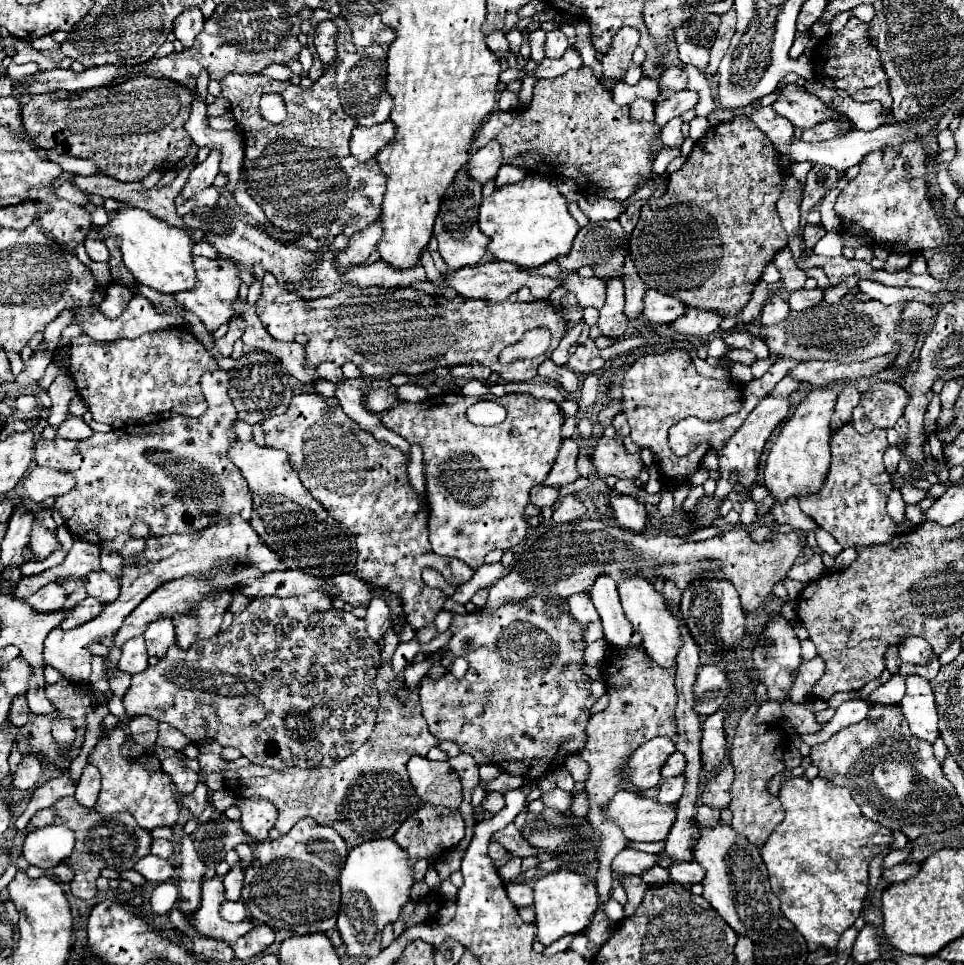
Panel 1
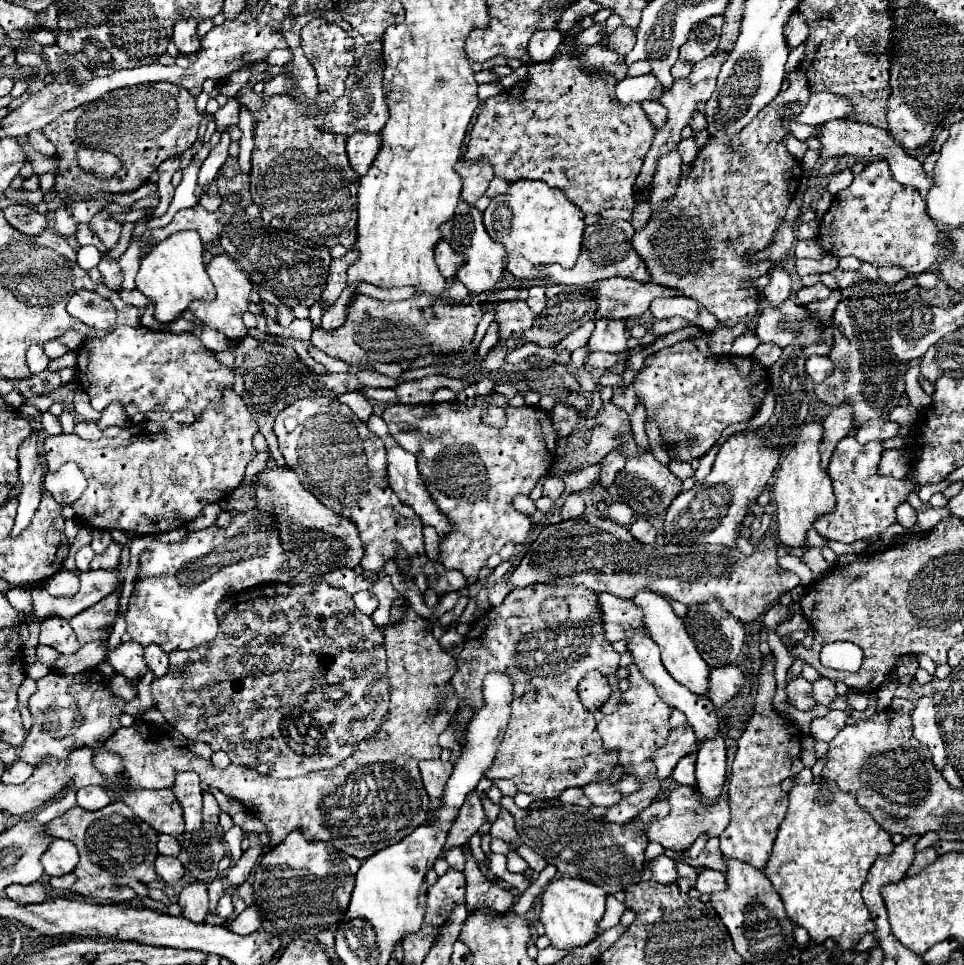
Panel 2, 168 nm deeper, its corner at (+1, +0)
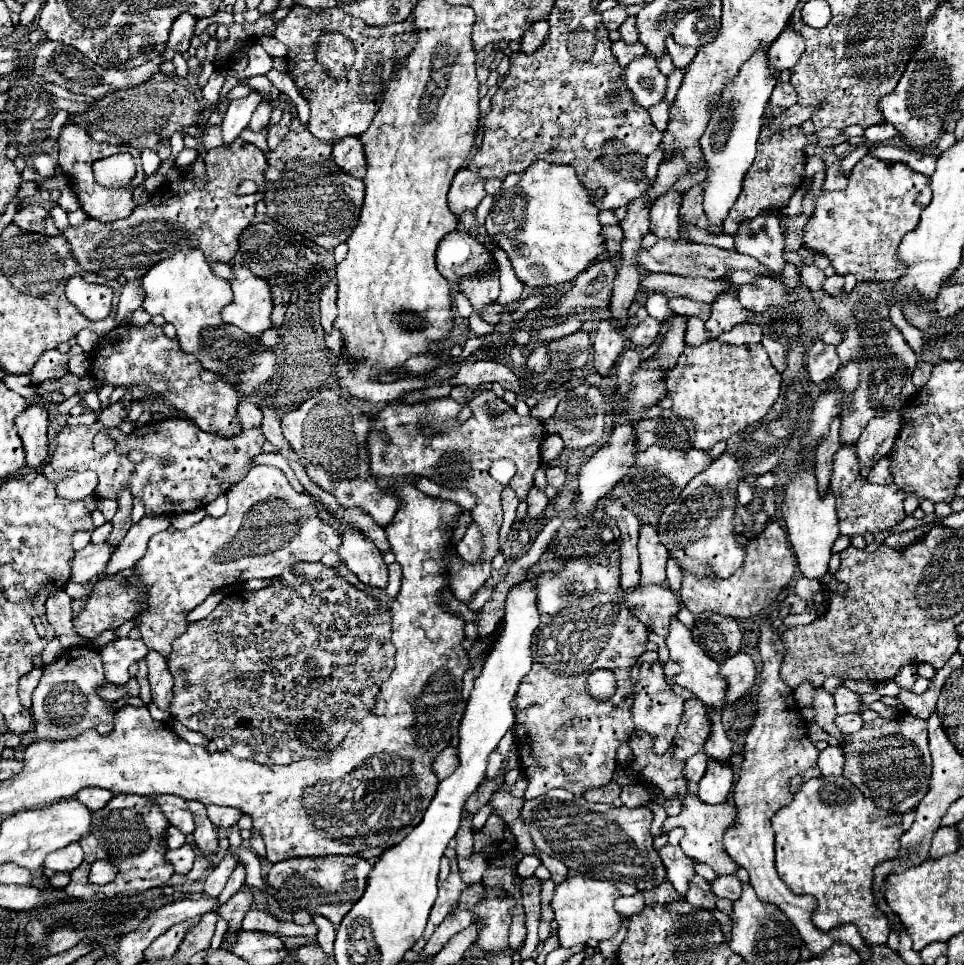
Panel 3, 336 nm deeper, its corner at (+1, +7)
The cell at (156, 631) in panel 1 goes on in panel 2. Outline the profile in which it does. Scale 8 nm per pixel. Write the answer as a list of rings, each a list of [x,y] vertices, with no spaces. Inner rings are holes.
[[[151,643],[145,647],[145,661],[147,661],[147,667],[155,673],[155,677],[161,677],[167,673],[169,657],[157,643]]]

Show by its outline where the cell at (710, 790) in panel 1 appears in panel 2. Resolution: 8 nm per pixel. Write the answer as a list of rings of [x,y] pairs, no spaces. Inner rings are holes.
[[[677,785],[669,793],[669,803],[671,803],[671,811],[669,811],[667,817],[653,819],[651,823],[643,825],[643,831],[645,831],[647,839],[653,841],[653,843],[659,843],[659,845],[663,845],[667,849],[687,851],[691,847],[691,843],[701,833],[707,833],[709,837],[717,837],[717,835],[723,833],[723,829],[729,823],[729,801],[725,797],[719,797],[715,801],[715,805],[703,805],[703,803],[699,803],[699,797],[697,797],[693,787]]]

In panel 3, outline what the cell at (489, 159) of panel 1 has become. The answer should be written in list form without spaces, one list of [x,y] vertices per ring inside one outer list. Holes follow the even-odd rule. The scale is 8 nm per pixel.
[[[459,170],[453,178],[451,190],[449,190],[449,208],[455,216],[461,216],[463,212],[475,212],[479,202],[485,198],[485,180],[471,172],[471,170]]]

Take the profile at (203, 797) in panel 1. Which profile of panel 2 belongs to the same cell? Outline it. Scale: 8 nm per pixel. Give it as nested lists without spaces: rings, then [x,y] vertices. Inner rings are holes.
[[[203,793],[203,821],[217,823],[219,817],[219,805],[211,793]]]

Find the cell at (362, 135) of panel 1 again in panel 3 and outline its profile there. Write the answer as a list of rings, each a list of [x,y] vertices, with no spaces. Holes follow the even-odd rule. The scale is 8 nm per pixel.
[[[349,136],[335,142],[331,158],[341,168],[341,172],[353,174],[355,178],[365,176],[365,154],[363,154],[363,144],[359,142],[357,136]]]

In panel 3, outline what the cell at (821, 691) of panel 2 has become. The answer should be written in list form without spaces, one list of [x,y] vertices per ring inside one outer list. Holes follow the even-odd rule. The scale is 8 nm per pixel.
[[[845,686],[837,688],[837,692],[835,692],[835,706],[837,706],[839,714],[849,714],[849,712],[859,712],[861,714],[861,712],[867,710],[865,704],[861,702],[861,696],[851,692]]]

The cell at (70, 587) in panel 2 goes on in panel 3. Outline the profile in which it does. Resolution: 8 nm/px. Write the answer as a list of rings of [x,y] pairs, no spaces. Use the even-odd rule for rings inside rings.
[[[107,542],[89,544],[85,550],[75,552],[75,558],[71,562],[71,580],[83,584],[95,576],[101,576],[107,568],[111,552],[115,552],[115,546]]]

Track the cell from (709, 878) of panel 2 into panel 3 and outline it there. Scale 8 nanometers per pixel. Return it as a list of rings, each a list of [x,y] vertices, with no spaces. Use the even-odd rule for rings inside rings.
[[[735,874],[719,876],[715,882],[711,882],[711,890],[719,898],[727,898],[729,902],[735,902],[741,896],[741,882],[739,882],[739,878]]]

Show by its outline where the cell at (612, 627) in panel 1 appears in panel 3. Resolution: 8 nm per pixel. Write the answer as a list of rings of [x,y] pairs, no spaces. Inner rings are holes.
[[[711,710],[709,714],[711,714],[713,730],[711,730],[711,736],[709,736],[703,752],[705,752],[709,758],[713,758],[713,760],[717,760],[717,762],[721,762],[721,764],[727,764],[733,752],[731,752],[731,742],[729,742],[729,738],[725,736],[723,726],[721,726],[721,714],[715,712],[715,710]]]

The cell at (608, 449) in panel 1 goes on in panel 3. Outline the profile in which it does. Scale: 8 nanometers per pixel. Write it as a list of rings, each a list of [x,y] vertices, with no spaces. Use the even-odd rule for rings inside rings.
[[[651,446],[645,452],[637,454],[637,462],[629,468],[627,476],[615,488],[613,494],[619,496],[617,500],[627,510],[631,510],[639,518],[641,524],[657,524],[659,516],[663,514],[663,508],[667,508],[667,504],[675,502],[679,498],[679,494],[683,492],[683,488],[687,486],[687,482],[695,474],[709,468],[711,462],[713,462],[713,458],[705,450],[689,448],[689,450],[681,452],[681,450],[667,450],[667,448]]]

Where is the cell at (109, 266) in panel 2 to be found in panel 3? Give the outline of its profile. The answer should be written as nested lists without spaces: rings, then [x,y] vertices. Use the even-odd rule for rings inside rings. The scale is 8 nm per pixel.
[[[235,138],[229,146],[219,146],[219,148],[207,150],[203,156],[203,162],[205,162],[205,176],[207,176],[205,184],[195,184],[193,178],[187,172],[183,172],[183,176],[177,176],[175,180],[161,184],[159,186],[161,190],[155,190],[145,204],[141,204],[133,210],[133,214],[129,218],[115,220],[109,224],[87,218],[85,224],[81,224],[77,228],[69,226],[63,232],[63,236],[67,238],[67,244],[82,269],[102,275],[107,280],[116,279],[118,276],[123,276],[127,280],[139,280],[139,278],[143,278],[143,272],[147,272],[147,268],[151,268],[151,264],[157,264],[159,260],[165,260],[167,256],[173,256],[175,252],[187,252],[187,248],[199,248],[207,256],[209,264],[231,262],[235,258],[235,254],[239,252],[241,232],[255,218],[255,204],[259,200],[263,200],[263,190],[259,190],[257,194],[251,194],[251,196],[241,196],[237,192],[237,188],[245,180],[259,182],[259,186],[265,188],[263,182],[265,182],[267,158],[257,146],[245,142],[243,138]]]

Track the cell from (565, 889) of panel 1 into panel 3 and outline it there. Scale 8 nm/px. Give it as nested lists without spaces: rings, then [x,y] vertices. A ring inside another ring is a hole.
[[[585,876],[567,878],[563,884],[555,888],[553,910],[555,920],[559,922],[559,942],[563,948],[571,948],[577,944],[587,944],[589,940],[609,940],[619,930],[623,916],[613,908],[613,902],[621,896],[621,892],[607,880],[595,880]]]

